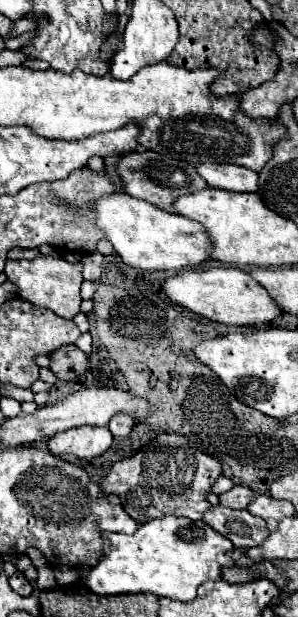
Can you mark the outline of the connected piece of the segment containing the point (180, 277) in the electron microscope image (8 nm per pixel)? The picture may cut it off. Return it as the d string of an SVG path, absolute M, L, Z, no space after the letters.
M238 267L186 269L174 277L168 277L162 283L162 291L166 293L166 297L172 303L176 303L200 317L206 317L206 319L218 321L218 323L226 323L226 325L272 323L282 313L282 309L270 299L266 289L262 285L254 283L254 279L250 279L250 275L246 275L246 271L242 271Z

